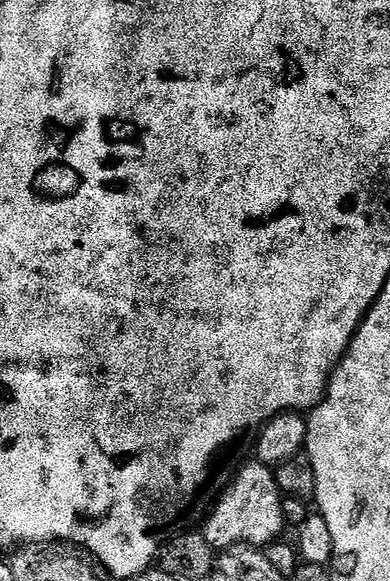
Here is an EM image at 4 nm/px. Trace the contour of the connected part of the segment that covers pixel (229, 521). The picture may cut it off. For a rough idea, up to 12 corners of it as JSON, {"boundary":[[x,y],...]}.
{"boundary":[[241,463],[202,535],[263,549],[286,532],[276,473]]}

